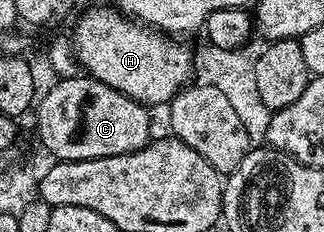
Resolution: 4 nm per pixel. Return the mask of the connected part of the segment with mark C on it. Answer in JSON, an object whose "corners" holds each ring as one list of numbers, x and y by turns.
{"corners":[[67,76,43,93,33,113,34,124,42,143,39,145,53,155,55,161,129,154,140,150,152,139,147,105,137,104,132,98,120,94,120,90,112,90,112,86,92,76]]}

